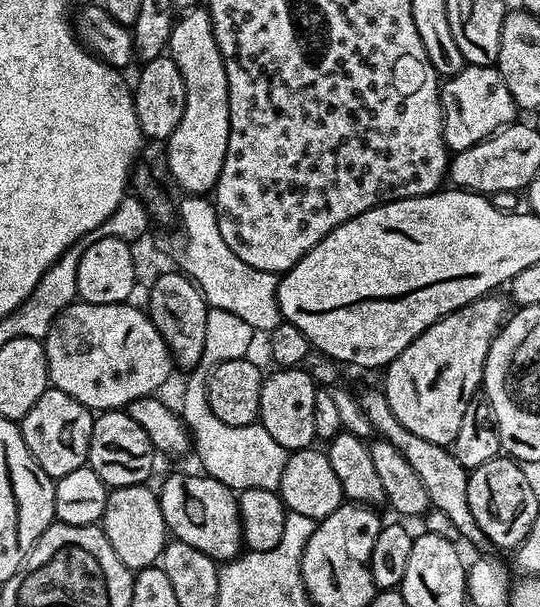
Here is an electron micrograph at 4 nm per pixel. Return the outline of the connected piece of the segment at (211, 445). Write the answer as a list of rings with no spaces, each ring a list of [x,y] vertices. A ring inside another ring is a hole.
[[[210,308],[207,312],[207,328],[203,356],[199,364],[188,375],[185,382],[185,395],[179,405],[179,416],[191,431],[195,443],[195,454],[201,461],[200,469],[208,477],[219,480],[234,492],[247,489],[269,489],[276,491],[281,484],[285,471],[287,452],[271,437],[271,432],[259,424],[252,426],[228,426],[211,412],[209,407],[209,376],[216,366],[227,360],[246,357],[250,352],[249,345],[255,338],[255,331],[247,320],[235,316],[235,312],[223,312],[223,308]]]

